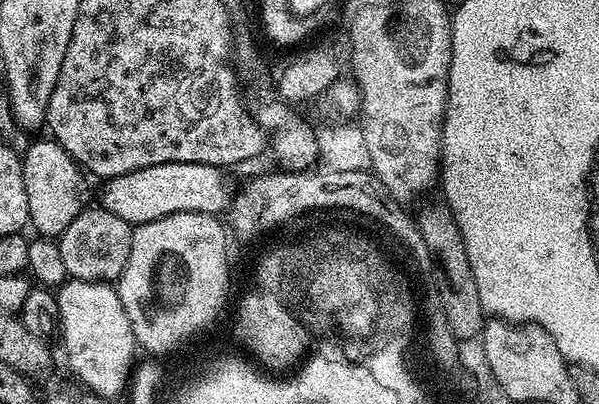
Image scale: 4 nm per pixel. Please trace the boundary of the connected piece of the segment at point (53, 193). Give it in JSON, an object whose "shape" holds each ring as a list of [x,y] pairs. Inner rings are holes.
{"shape":[[[52,139],[37,141],[29,150],[24,150],[21,166],[23,184],[27,187],[29,225],[37,228],[36,232],[42,237],[60,238],[61,233],[71,227],[71,219],[75,219],[75,215],[86,208],[86,174],[77,160],[59,142]]]}

